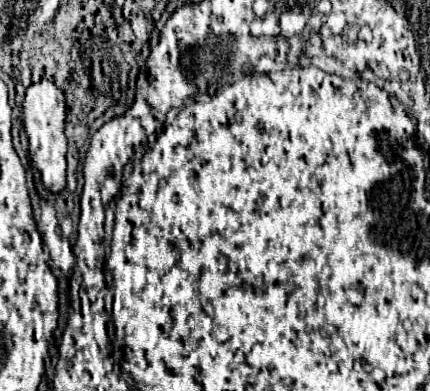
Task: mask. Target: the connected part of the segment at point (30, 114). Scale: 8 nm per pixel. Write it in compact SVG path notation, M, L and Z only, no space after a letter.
M42 80L38 84L28 86L26 98L22 104L22 122L26 128L28 140L30 140L30 160L42 176L42 184L52 194L60 194L66 188L64 118L66 118L66 104L64 104L64 92L60 88L56 88L48 80Z

